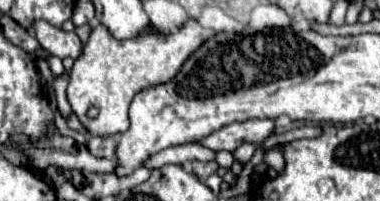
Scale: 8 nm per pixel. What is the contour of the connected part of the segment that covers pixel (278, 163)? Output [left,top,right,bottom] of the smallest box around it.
[263,150,283,172]

